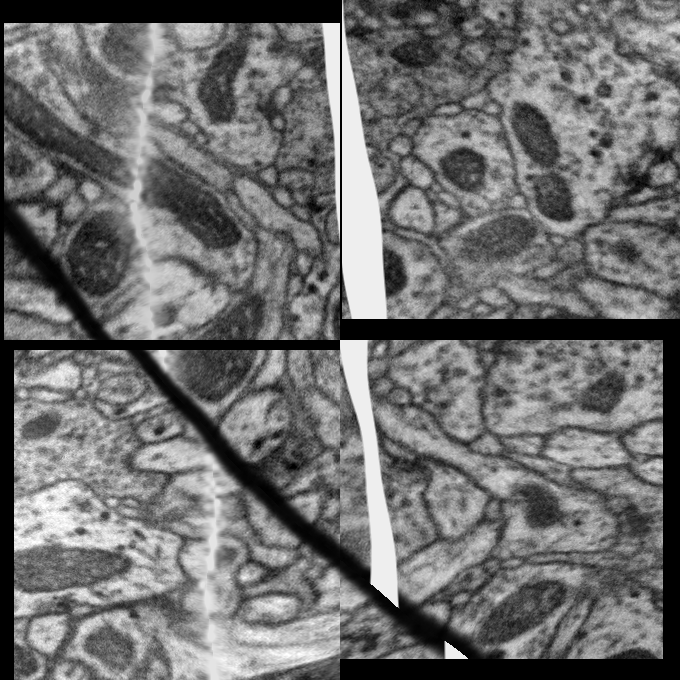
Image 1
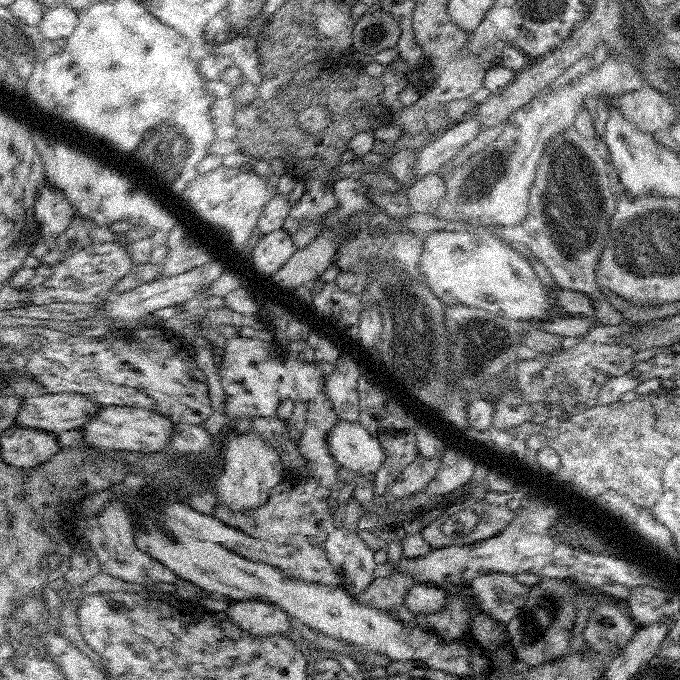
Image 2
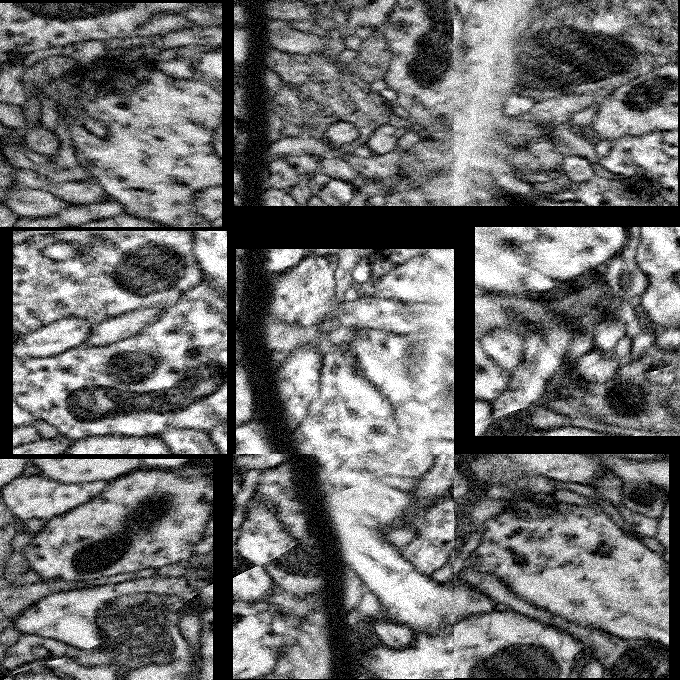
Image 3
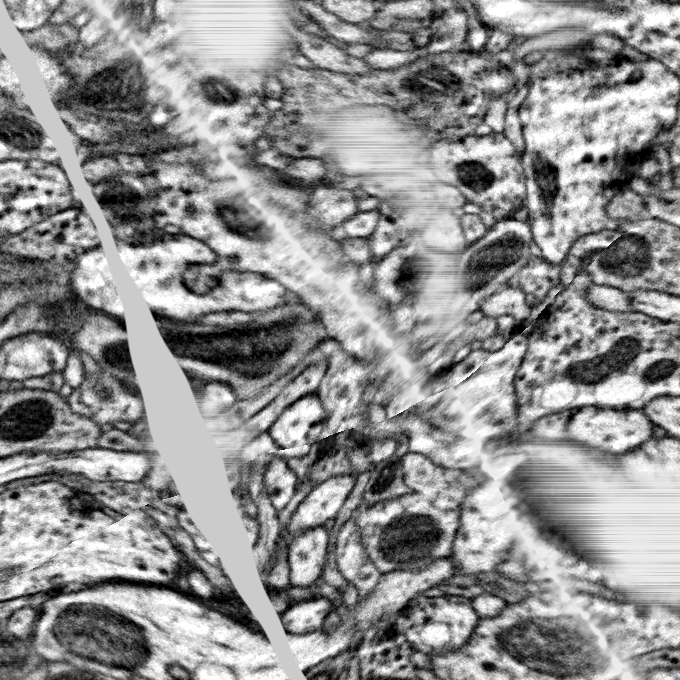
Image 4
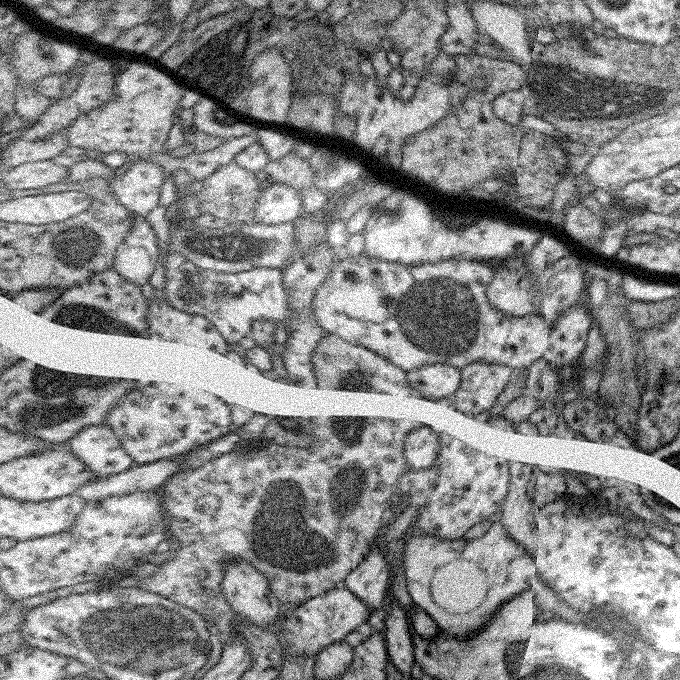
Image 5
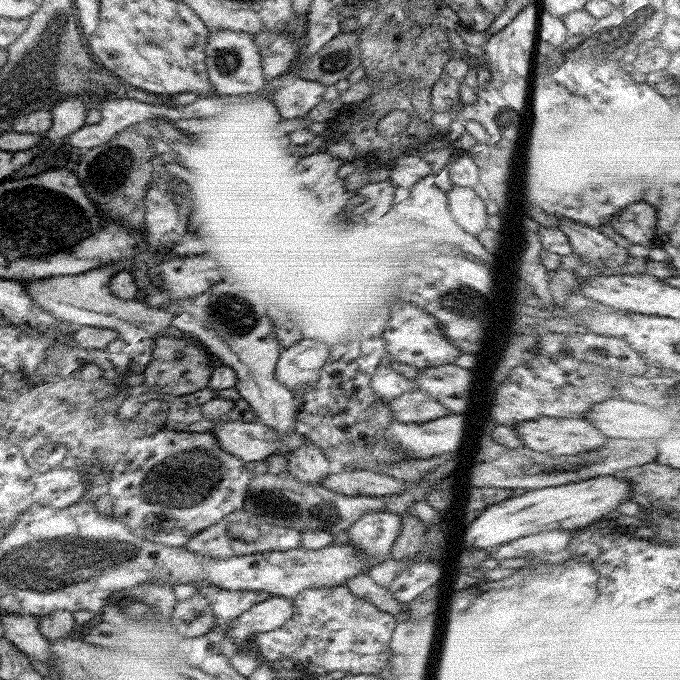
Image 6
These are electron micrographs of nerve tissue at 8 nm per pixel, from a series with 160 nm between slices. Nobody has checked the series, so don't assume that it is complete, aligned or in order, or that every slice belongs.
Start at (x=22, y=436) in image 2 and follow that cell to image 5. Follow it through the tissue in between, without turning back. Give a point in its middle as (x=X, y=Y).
(x=20, y=521)

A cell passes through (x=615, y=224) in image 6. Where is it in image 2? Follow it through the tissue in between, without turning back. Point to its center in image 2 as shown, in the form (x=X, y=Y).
(x=52, y=217)

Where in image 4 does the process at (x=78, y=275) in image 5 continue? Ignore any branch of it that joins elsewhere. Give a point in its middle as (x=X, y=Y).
(x=634, y=255)

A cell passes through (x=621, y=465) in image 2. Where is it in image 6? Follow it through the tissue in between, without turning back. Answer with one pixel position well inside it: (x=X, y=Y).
(x=36, y=411)

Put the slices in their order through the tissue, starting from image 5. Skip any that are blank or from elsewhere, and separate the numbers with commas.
5, 3, 4, 1, 2, 6

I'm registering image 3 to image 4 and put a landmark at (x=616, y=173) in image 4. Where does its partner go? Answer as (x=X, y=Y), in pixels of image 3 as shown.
(x=92, y=165)

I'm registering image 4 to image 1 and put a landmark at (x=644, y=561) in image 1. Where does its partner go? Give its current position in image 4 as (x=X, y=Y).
(x=664, y=609)

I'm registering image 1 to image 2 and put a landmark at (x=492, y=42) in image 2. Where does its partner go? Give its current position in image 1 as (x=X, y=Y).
(x=181, y=73)

